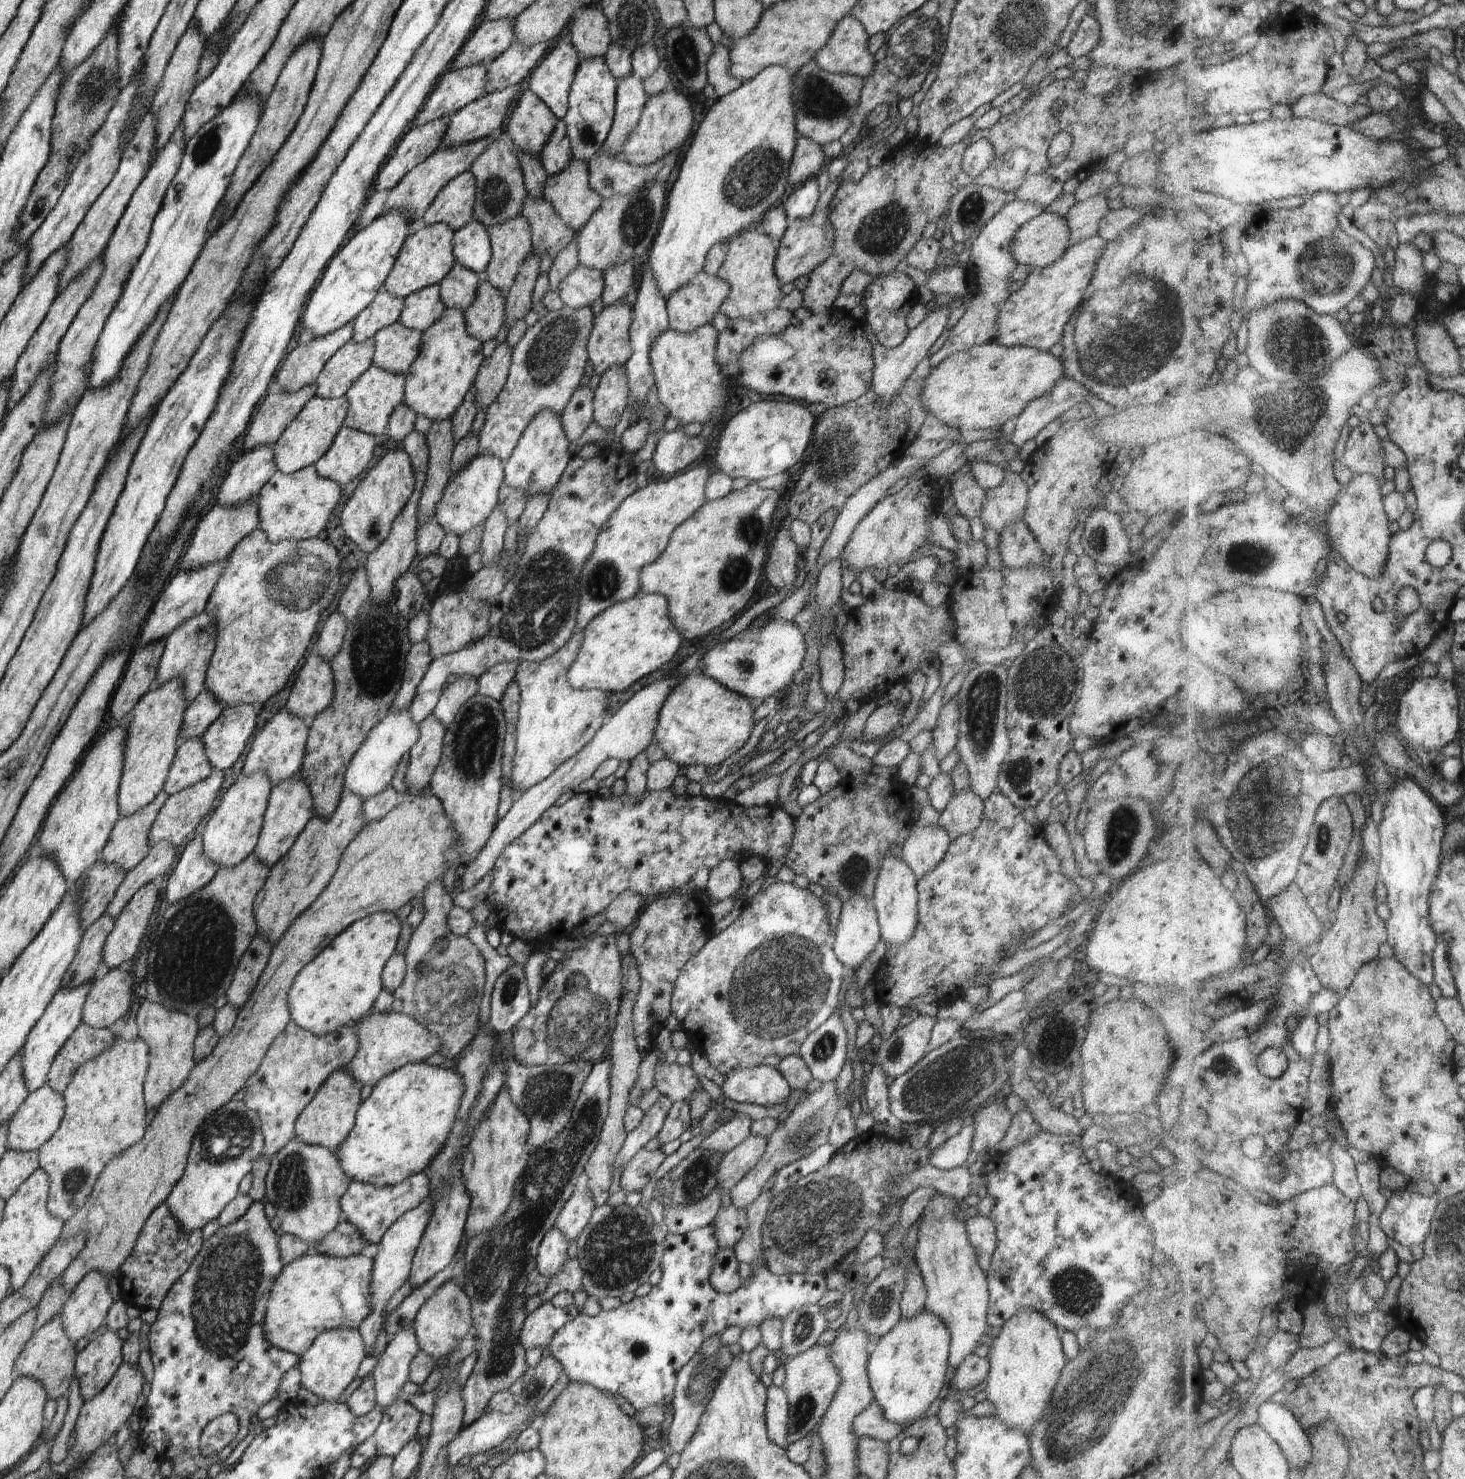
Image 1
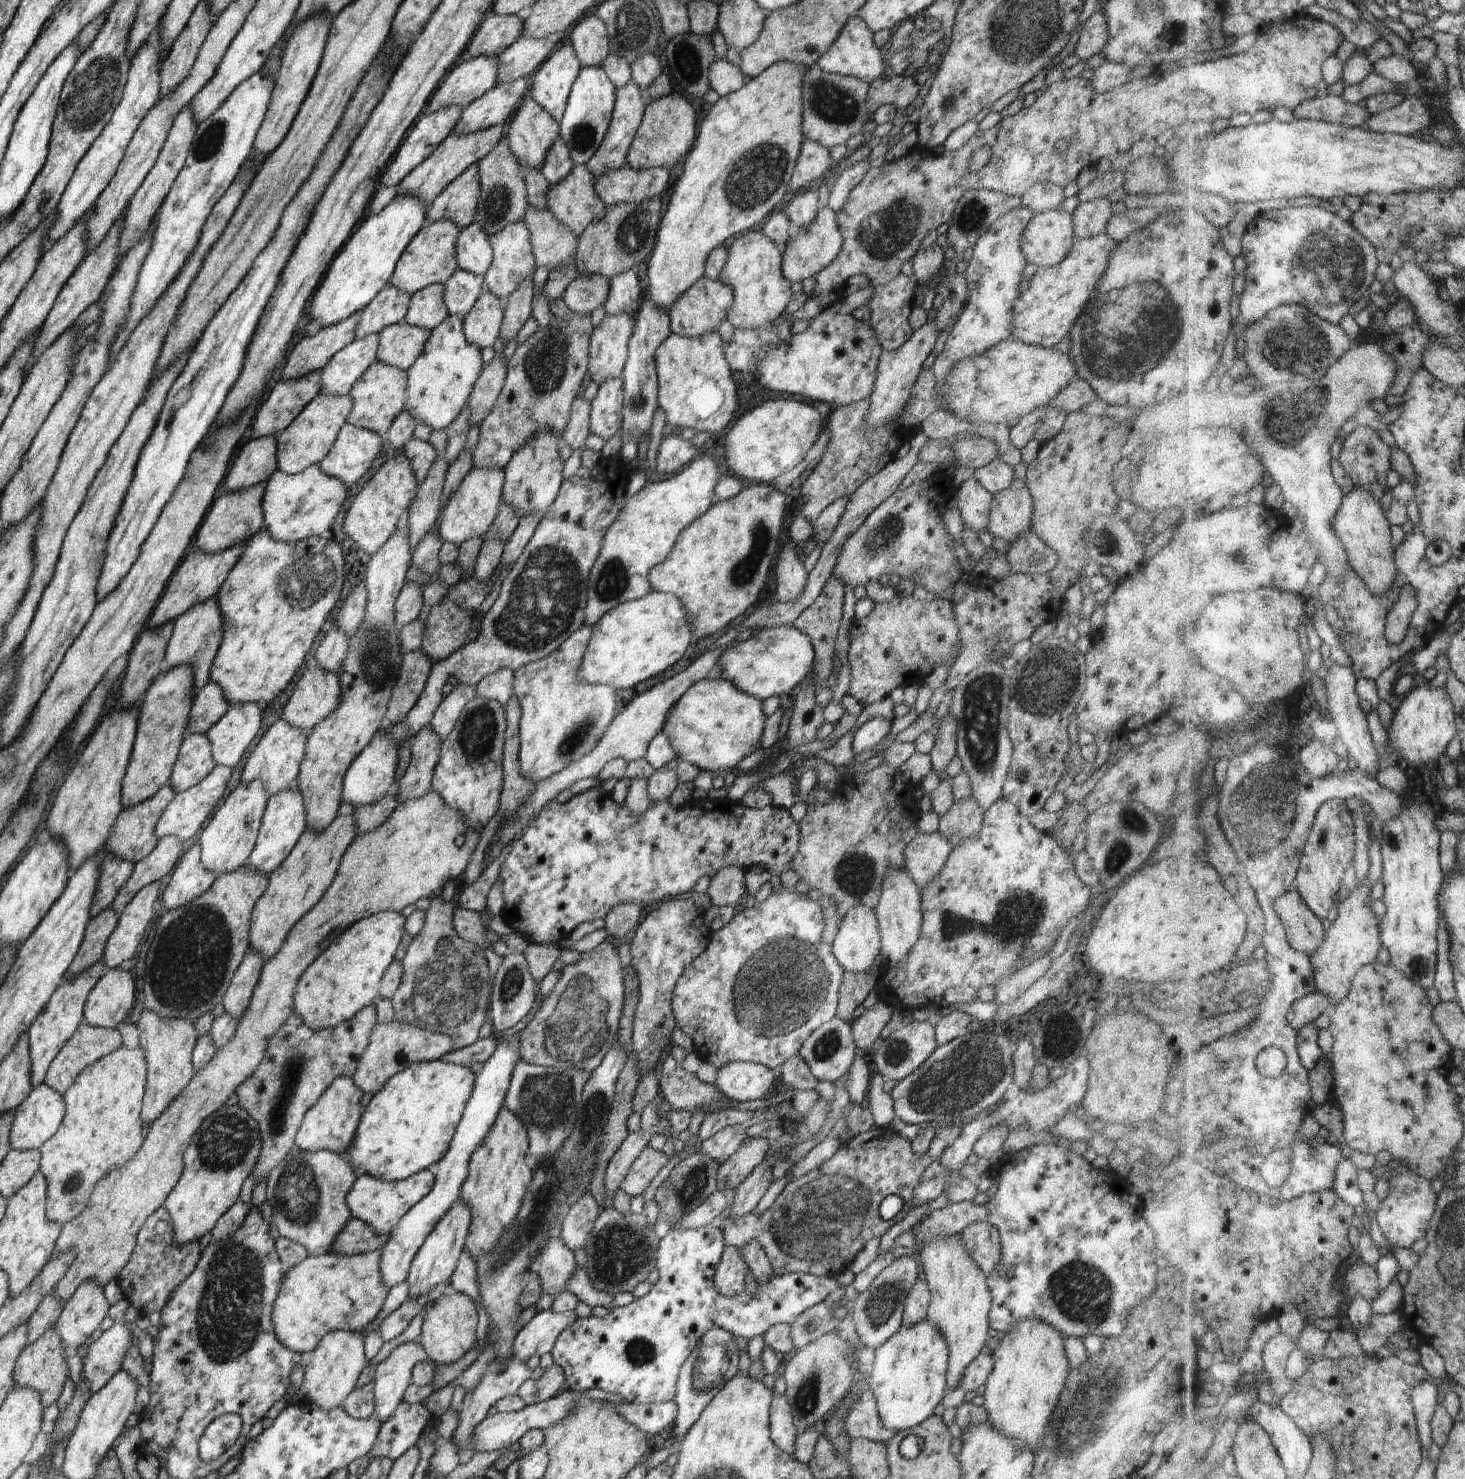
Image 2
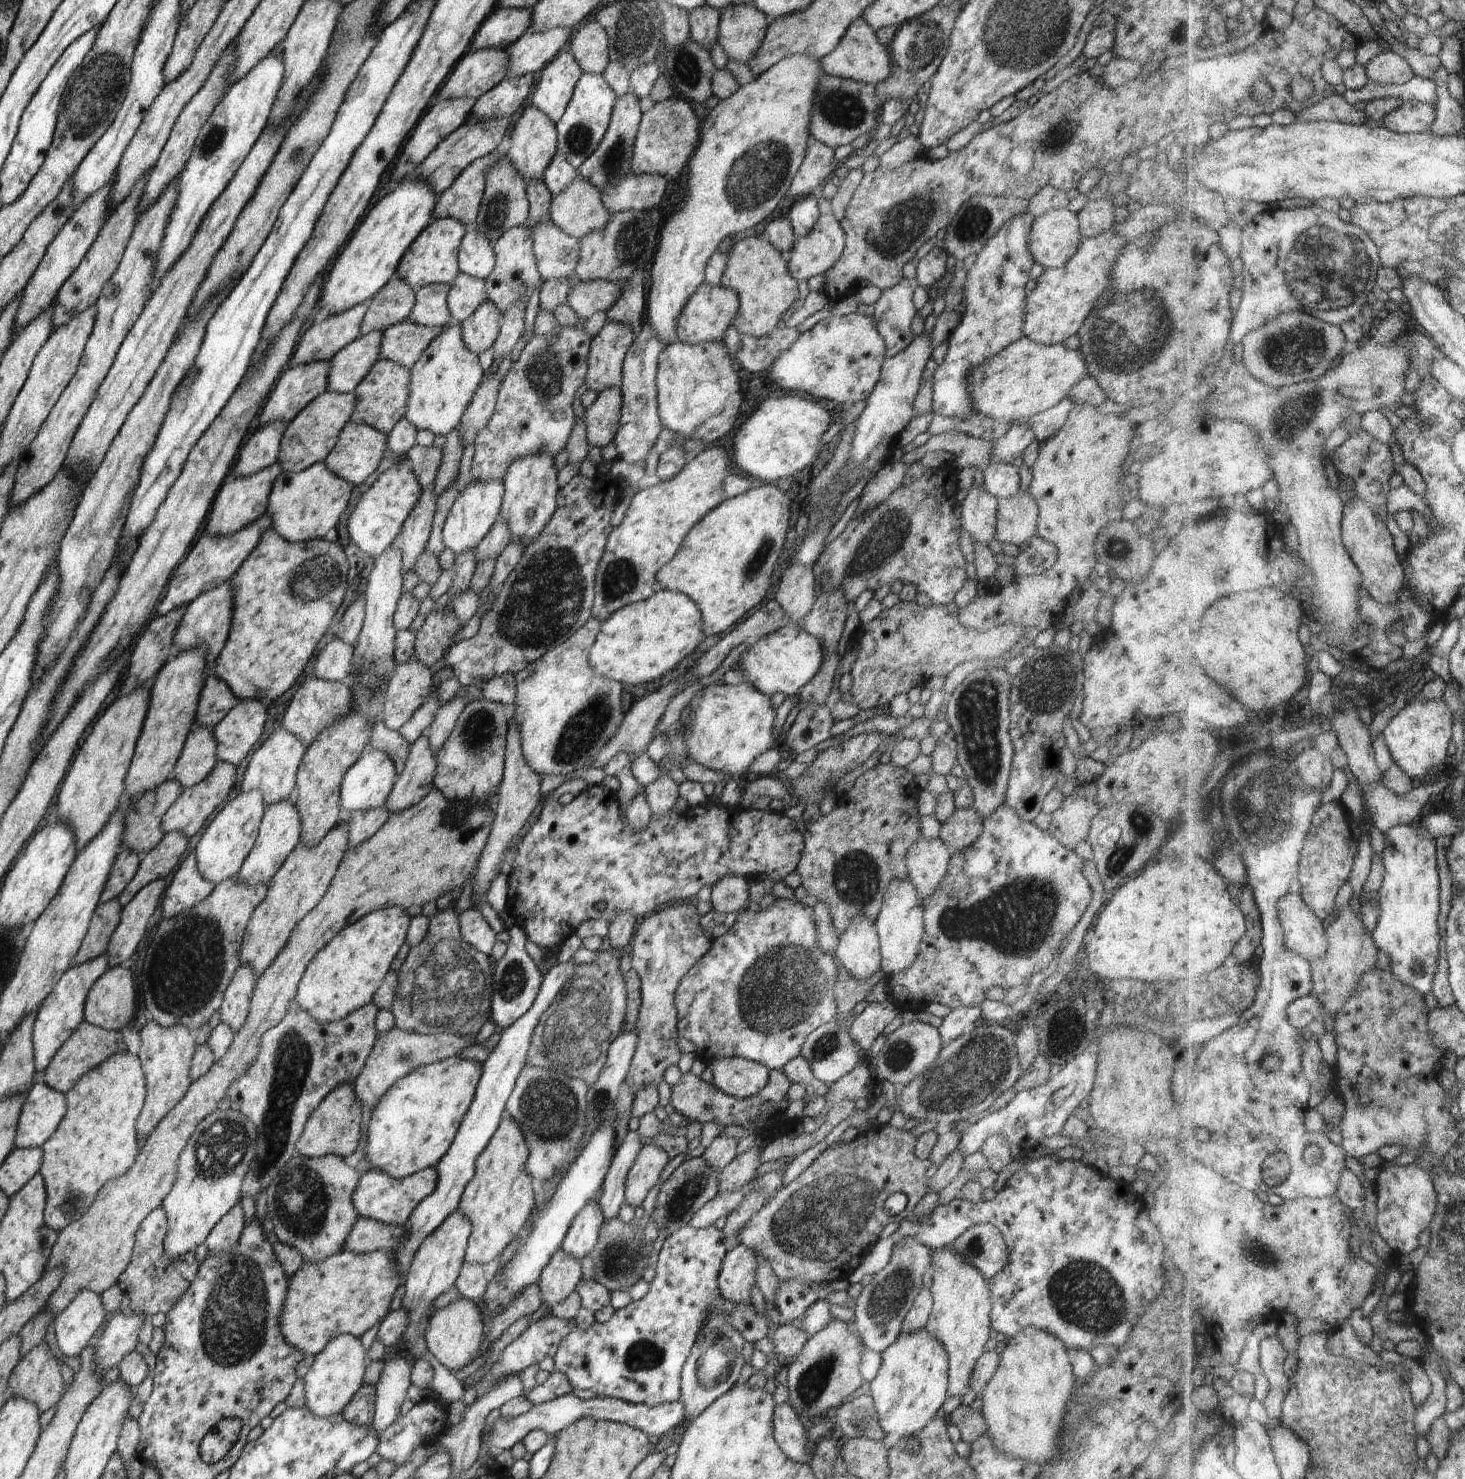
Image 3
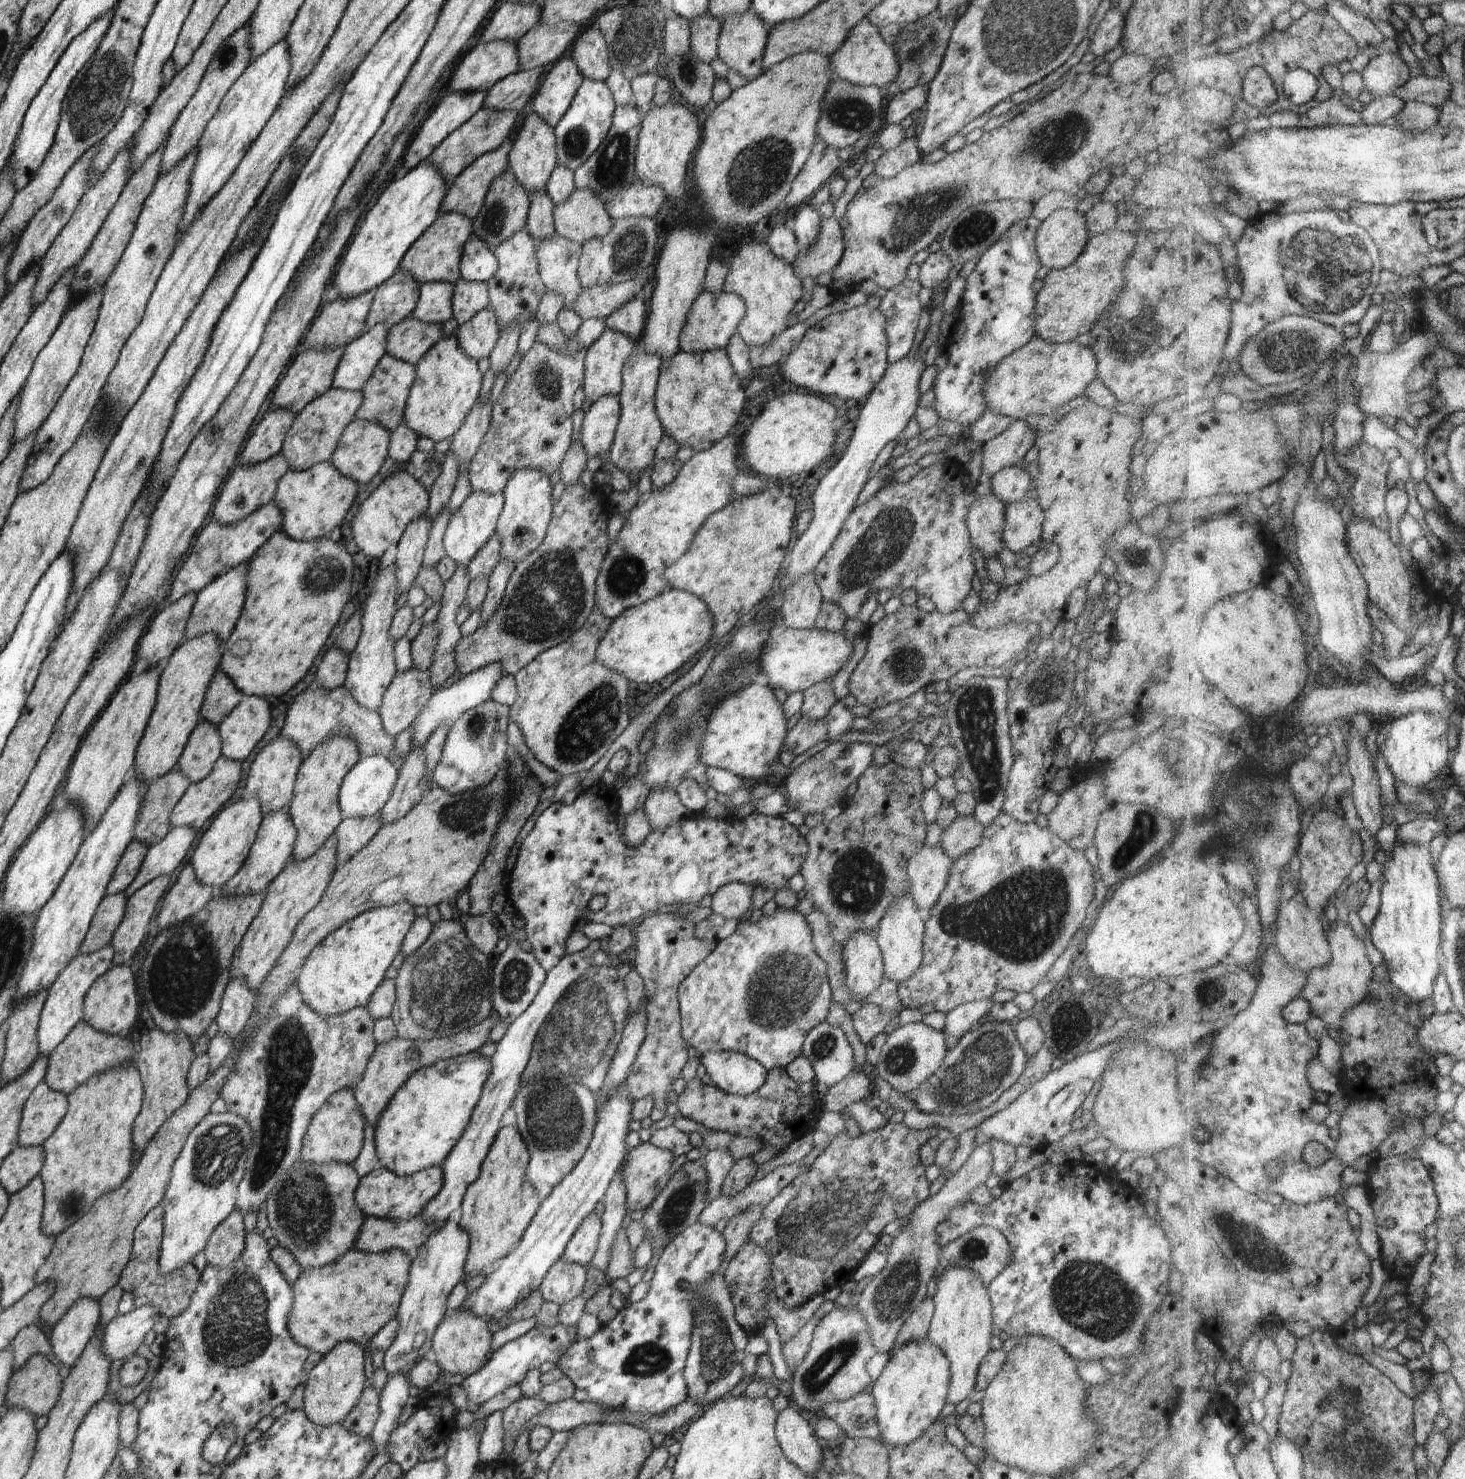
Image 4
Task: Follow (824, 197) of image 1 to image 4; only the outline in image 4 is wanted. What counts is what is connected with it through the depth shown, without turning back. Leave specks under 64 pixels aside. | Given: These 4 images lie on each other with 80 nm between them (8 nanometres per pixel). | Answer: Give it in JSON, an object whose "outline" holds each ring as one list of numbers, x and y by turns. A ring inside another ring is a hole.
{"outline":[[836,217,821,219,816,240,801,248,800,253,792,263,794,270,801,279,816,278,819,274,830,272,837,266,845,249,843,232]]}

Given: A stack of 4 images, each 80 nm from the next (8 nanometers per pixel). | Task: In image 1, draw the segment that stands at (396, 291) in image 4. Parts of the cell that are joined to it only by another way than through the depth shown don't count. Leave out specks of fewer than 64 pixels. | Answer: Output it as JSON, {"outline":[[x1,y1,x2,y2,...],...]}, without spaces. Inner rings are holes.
{"outline":[[380,289,374,300,354,320,352,341,366,342,383,328,398,322,404,303,403,298]]}

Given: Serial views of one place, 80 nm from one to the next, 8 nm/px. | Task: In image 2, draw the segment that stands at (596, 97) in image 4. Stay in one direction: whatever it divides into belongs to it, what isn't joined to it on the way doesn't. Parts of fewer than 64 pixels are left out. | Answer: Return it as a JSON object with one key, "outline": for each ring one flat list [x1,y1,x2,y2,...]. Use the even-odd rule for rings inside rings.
{"outline":[[601,66,580,69,559,122,559,135,575,165,585,165,604,140,612,118,616,89]]}

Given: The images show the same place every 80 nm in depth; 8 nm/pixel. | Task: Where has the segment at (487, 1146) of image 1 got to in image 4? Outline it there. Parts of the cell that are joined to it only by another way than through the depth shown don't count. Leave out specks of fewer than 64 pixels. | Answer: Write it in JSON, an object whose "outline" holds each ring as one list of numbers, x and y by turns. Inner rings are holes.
{"outline":[[509,1125,497,1131,482,1161,479,1177,468,1185,461,1204,459,1225,469,1236,469,1251,463,1268,466,1277,480,1274,490,1263,504,1258,530,1226,540,1202,527,1177,529,1160,530,1153,516,1127]]}

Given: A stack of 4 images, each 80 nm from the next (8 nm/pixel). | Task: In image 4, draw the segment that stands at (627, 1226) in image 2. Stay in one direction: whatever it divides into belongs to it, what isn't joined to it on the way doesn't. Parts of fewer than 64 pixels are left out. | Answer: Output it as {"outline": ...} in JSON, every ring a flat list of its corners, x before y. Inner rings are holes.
{"outline":[[618,1229,611,1246,608,1268,605,1270,607,1284,613,1286,612,1282,614,1280,619,1278,625,1279,636,1269,634,1256,635,1253,630,1250,630,1243,628,1242,625,1229]]}

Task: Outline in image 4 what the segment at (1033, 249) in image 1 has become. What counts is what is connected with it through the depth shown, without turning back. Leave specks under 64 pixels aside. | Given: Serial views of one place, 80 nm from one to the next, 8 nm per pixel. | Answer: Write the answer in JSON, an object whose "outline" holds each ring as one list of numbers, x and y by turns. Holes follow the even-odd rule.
{"outline":[[1058,209,1037,228,1035,245,1041,266,1061,269,1072,264,1090,238,1086,218,1072,209]]}

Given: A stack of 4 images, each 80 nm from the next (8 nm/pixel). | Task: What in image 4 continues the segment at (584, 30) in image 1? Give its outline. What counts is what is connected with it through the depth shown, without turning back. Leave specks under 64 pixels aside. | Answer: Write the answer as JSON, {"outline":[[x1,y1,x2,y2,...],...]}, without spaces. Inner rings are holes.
{"outline":[[594,25,575,38,570,54,583,77,605,82,611,73,607,42]]}

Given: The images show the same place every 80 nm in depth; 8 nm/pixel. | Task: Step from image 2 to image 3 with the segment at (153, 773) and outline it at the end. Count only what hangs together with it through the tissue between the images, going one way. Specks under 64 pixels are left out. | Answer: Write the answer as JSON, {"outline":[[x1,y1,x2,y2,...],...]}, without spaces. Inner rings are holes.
{"outline":[[200,648,171,658,149,683,149,705,135,751,125,778,124,800,148,793,172,779,173,768,190,730,196,725,195,712,205,683,205,651]]}

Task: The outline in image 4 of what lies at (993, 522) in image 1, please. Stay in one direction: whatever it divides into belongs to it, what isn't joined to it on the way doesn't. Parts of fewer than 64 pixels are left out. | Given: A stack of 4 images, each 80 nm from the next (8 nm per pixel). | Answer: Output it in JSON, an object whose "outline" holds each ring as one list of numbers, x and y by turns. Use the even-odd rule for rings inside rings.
{"outline":[[1022,497,1004,505,1005,524,1001,538,1012,552,1018,554,1041,538,1044,513,1034,498]]}

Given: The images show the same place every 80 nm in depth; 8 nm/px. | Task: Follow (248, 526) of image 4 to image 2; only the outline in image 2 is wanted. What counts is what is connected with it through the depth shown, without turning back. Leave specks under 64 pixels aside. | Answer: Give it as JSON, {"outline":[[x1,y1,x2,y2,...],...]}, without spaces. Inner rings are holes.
{"outline":[[239,543,218,553,207,555,197,549,193,549,194,553,186,557,171,574,170,580,165,586,165,591,162,593,162,596,159,598,157,605,154,607,148,619,146,630,157,629,171,621,175,622,179,616,182,616,195,604,214,597,218,589,223,585,226,575,229,574,234,564,236,564,236,561,241,557,243,544,244,543]]}

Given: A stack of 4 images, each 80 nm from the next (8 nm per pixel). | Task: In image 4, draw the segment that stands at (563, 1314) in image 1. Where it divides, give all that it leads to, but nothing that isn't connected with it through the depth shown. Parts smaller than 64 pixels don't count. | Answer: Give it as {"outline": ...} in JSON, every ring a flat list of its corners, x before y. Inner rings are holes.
{"outline":[[560,1322,551,1327,535,1326,524,1335,500,1347,480,1370,468,1375,460,1385,466,1391,468,1400,480,1406,505,1388,520,1385,528,1370,539,1368,544,1362,555,1362,556,1364,576,1336,576,1326,569,1327]]}

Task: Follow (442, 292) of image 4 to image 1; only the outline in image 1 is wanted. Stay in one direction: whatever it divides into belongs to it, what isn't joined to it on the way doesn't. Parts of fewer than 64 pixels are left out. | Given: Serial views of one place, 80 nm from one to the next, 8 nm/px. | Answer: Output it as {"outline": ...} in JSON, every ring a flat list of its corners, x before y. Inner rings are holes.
{"outline":[[439,284,427,286,409,294,404,299,404,306,399,321,415,331,424,332,434,324,445,311,445,304,439,295]]}

